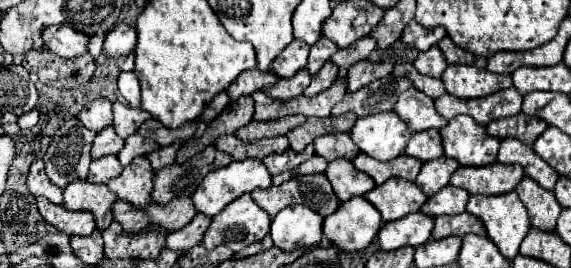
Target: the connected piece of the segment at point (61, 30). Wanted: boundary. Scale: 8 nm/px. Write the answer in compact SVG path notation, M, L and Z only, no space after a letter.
M50 25L42 29L44 47L60 57L78 57L86 53L88 37L68 25Z

